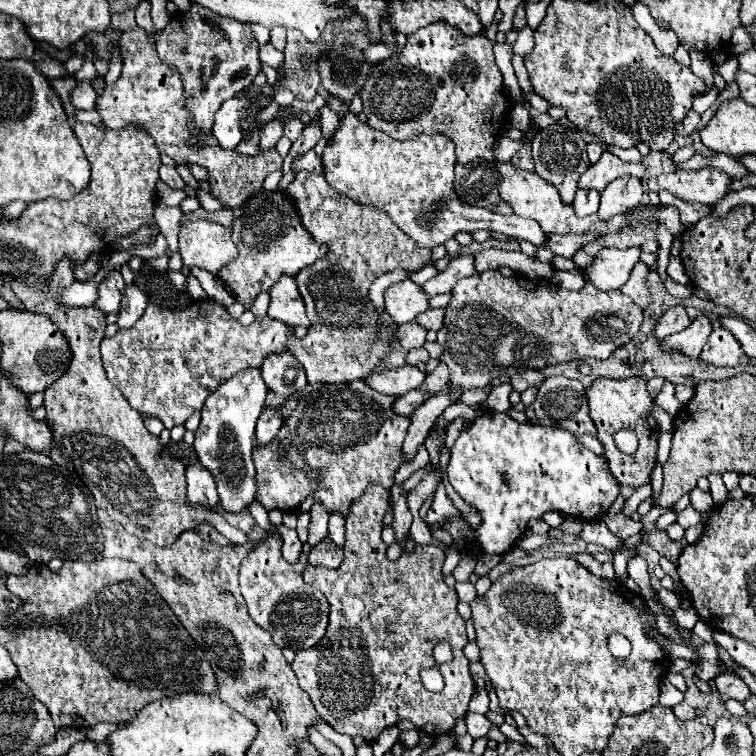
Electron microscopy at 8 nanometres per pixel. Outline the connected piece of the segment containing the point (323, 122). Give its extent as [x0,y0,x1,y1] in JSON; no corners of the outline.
[318,104,338,140]

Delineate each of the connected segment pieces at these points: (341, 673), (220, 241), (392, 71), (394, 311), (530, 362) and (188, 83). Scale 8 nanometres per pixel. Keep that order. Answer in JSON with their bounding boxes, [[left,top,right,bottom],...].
[[292,486,476,742],[180,220,238,274],[360,22,514,164],[384,280,428,326],[438,270,642,390],[156,4,260,148]]

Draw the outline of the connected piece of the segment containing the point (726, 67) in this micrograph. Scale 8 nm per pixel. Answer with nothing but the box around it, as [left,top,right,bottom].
[716,56,738,84]

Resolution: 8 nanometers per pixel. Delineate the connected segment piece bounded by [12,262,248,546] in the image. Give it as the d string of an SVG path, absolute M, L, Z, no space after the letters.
M58 262L58 270L46 294L12 282L12 290L22 300L24 308L48 316L66 336L72 350L70 364L62 378L44 390L46 422L52 430L50 458L58 466L64 466L64 462L72 464L76 474L90 488L98 508L120 522L126 532L156 546L174 544L182 532L192 530L204 521L235 544L248 541L244 531L230 525L220 514L201 507L194 516L186 510L186 466L164 450L158 436L152 436L146 430L142 416L128 406L120 390L106 378L100 358L106 316L92 306L60 308L56 304L58 290L70 282L74 282L74 274L66 262Z

